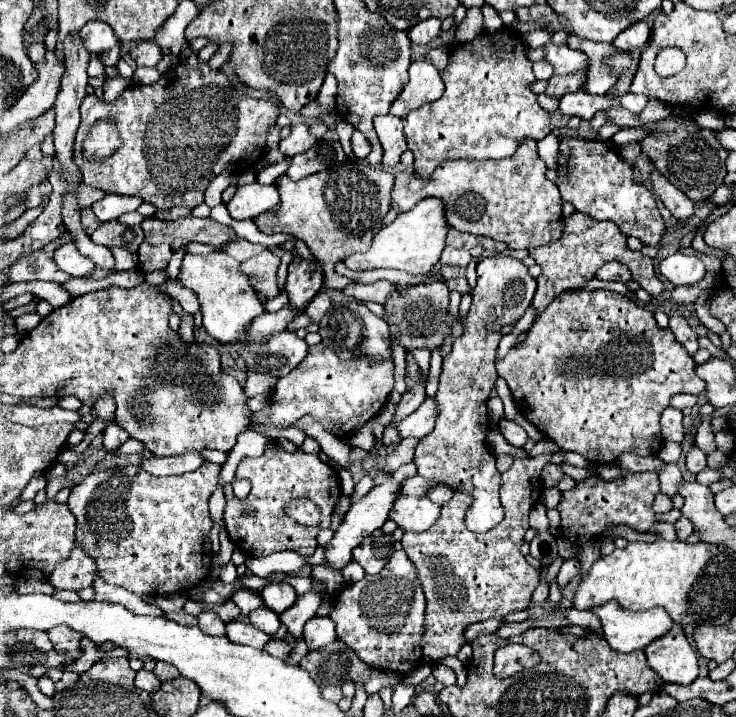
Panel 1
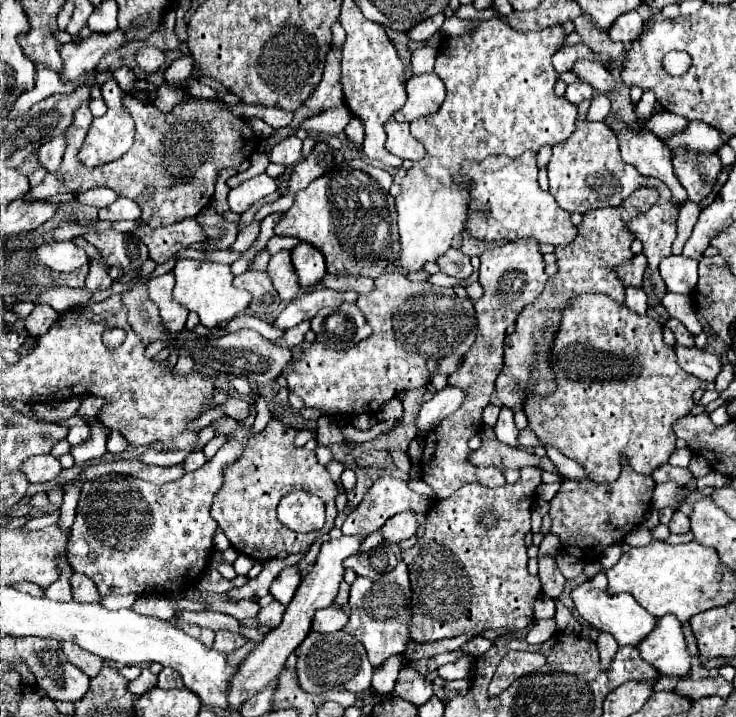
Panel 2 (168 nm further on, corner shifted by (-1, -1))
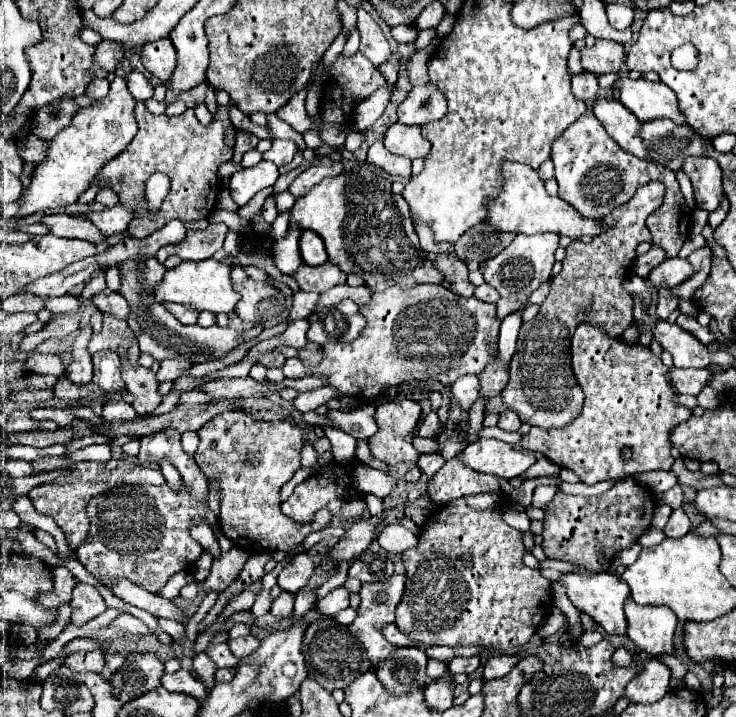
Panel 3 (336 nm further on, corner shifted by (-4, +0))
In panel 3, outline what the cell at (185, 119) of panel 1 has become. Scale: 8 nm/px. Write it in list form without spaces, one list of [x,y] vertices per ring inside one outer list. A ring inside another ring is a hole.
[[[137,102],[135,116],[139,124],[139,132],[133,138],[133,142],[111,162],[107,162],[93,184],[99,180],[107,182],[107,188],[115,188],[115,192],[121,198],[121,204],[133,210],[135,220],[129,222],[129,236],[131,238],[143,238],[153,234],[157,228],[163,228],[169,220],[201,220],[207,218],[217,208],[217,194],[220,193],[220,180],[218,179],[219,164],[233,158],[233,148],[225,144],[225,130],[231,126],[227,110],[221,106],[217,112],[217,118],[209,126],[203,126],[195,114],[193,108],[185,110],[179,116],[153,116],[145,110],[143,102]],[[163,172],[171,180],[171,190],[167,198],[163,200],[161,208],[149,216],[149,206],[145,202],[145,182],[155,174]]]

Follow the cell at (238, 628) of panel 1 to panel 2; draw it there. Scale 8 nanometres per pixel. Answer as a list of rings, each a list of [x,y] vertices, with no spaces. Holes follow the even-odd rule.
[[[182,611],[178,615],[182,621],[186,623],[194,623],[194,625],[200,625],[200,627],[208,627],[212,631],[218,631],[218,629],[226,629],[230,633],[240,633],[242,635],[242,625],[238,619],[230,617],[230,615],[224,615],[224,613],[214,613],[214,611]]]

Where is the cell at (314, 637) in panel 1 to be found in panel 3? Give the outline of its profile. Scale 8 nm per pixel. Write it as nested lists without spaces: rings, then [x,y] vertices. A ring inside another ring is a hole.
[[[339,586],[335,590],[331,590],[323,600],[319,600],[317,604],[317,610],[327,616],[327,618],[333,618],[339,610],[345,610],[349,608],[349,590],[345,586]]]

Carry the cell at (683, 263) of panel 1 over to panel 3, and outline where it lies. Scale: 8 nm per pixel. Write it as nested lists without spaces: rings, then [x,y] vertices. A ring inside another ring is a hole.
[[[675,256],[675,258],[669,258],[669,260],[665,260],[663,264],[655,266],[655,268],[649,272],[647,280],[649,280],[655,288],[677,286],[677,284],[681,284],[683,280],[687,280],[687,278],[691,276],[691,272],[693,272],[691,264],[689,264],[687,260],[681,260],[679,256]]]

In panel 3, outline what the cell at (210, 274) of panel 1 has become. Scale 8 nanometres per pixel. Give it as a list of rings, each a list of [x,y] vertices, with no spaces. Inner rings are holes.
[[[207,258],[207,260],[201,260],[201,262],[181,262],[179,266],[171,268],[165,272],[165,278],[155,286],[155,300],[165,304],[165,302],[179,302],[179,304],[187,304],[187,306],[193,306],[197,310],[209,310],[213,314],[219,314],[219,312],[225,312],[225,314],[231,314],[235,304],[239,302],[239,294],[233,290],[233,284],[231,284],[231,276],[229,276],[231,268],[217,262],[215,258]]]

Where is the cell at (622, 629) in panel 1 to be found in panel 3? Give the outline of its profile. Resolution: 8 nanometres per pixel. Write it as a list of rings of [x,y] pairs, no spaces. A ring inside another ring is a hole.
[[[577,570],[577,572],[567,572],[559,578],[559,582],[565,586],[565,592],[569,596],[569,600],[573,602],[573,606],[579,612],[589,614],[607,634],[625,634],[627,632],[627,618],[623,612],[623,604],[629,598],[629,588],[627,584],[611,574],[611,572],[589,572],[589,570]]]

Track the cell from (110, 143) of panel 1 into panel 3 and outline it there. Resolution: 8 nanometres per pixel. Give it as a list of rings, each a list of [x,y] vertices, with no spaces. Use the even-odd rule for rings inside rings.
[[[115,78],[111,82],[109,93],[101,102],[91,104],[89,108],[81,108],[77,112],[77,120],[71,120],[71,126],[61,130],[51,142],[43,164],[37,166],[31,186],[23,194],[23,204],[17,216],[29,216],[33,212],[51,212],[75,204],[79,196],[89,188],[97,172],[113,160],[137,134],[135,120],[135,98],[127,90],[123,78]]]

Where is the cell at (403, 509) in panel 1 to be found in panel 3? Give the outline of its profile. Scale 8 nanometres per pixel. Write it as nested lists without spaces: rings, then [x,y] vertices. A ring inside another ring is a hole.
[[[389,524],[383,526],[381,534],[377,536],[377,544],[389,554],[403,554],[405,550],[417,546],[417,534],[401,524]]]

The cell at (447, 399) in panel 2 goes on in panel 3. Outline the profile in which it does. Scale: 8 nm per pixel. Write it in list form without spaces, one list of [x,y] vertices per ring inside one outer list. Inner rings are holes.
[[[467,374],[467,376],[461,376],[453,386],[453,396],[455,400],[461,404],[463,410],[469,410],[471,404],[479,398],[479,376],[477,374]]]

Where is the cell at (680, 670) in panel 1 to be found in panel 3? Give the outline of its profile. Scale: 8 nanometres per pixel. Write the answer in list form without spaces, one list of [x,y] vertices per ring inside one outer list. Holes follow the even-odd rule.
[[[631,598],[625,600],[627,636],[635,646],[651,656],[673,654],[673,634],[677,618],[669,608],[643,608]]]

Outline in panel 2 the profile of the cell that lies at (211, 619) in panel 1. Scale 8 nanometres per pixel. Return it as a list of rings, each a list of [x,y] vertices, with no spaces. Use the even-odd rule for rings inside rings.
[[[216,631],[216,639],[214,639],[214,649],[220,649],[224,653],[232,653],[234,649],[242,647],[248,639],[246,637],[240,637],[240,635],[234,635],[234,633],[228,633],[228,631]]]

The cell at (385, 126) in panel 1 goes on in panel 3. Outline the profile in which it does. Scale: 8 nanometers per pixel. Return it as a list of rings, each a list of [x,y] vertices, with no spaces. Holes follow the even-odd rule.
[[[395,122],[385,132],[385,148],[391,154],[415,160],[415,158],[425,158],[431,150],[431,144],[421,136],[419,126],[405,126]]]

